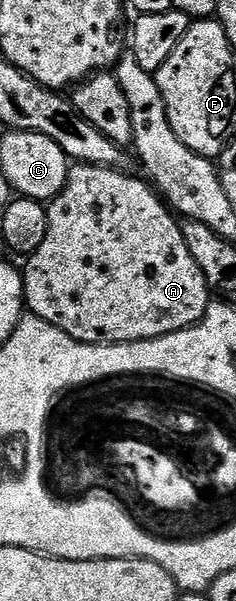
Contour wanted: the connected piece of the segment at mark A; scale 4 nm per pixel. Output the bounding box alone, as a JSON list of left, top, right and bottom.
[21,163,212,344]

